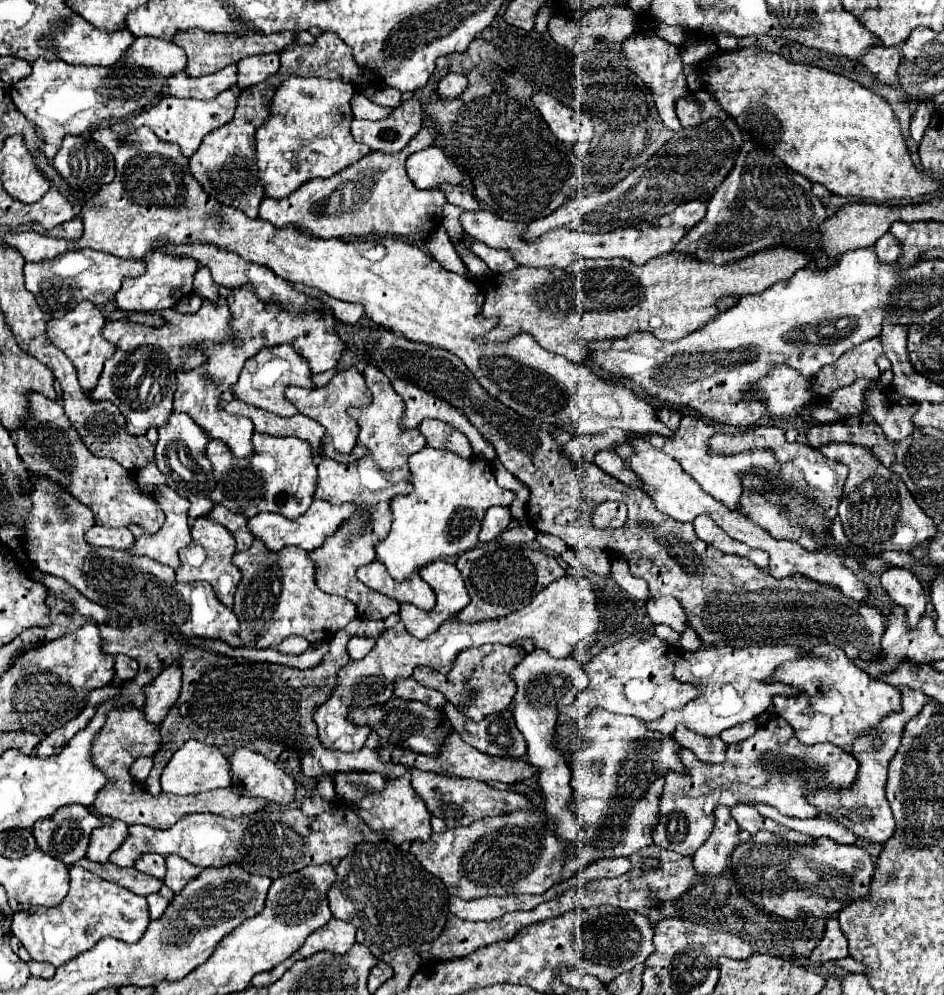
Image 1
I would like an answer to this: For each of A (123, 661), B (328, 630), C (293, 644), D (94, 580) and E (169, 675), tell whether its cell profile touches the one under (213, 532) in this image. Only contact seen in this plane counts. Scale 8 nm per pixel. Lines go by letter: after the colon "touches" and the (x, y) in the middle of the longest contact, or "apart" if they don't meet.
A: apart
B: touches (240, 578)
C: apart
D: touches (204, 582)
E: apart

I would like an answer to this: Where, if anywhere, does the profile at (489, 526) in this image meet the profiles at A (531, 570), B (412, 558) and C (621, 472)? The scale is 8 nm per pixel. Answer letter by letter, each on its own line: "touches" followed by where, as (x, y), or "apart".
A: touches (488, 541)
B: touches (485, 514)
C: apart

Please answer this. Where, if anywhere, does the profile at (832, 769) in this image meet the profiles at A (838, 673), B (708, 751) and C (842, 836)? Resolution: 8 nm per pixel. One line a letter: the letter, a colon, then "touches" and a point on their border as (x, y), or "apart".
A: touches (812, 743)
B: touches (706, 761)
C: touches (786, 815)

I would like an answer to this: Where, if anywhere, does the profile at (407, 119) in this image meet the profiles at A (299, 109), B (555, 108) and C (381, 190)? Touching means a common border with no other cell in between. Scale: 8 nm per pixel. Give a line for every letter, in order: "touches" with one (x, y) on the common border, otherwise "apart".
A: touches (355, 140)
B: apart
C: touches (404, 147)

